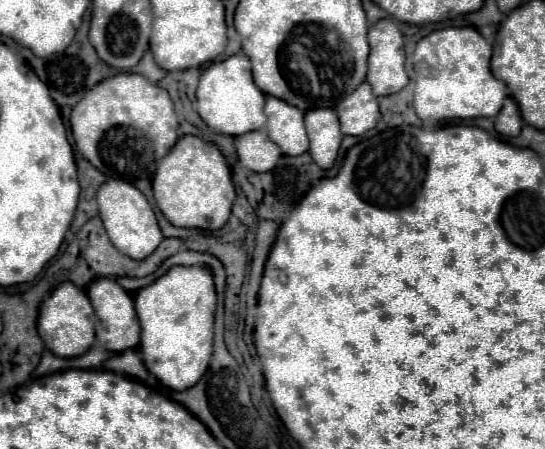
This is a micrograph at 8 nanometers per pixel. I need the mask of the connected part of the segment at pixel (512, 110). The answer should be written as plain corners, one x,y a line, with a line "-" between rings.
507,97
503,103
503,109
495,117
495,131
505,137
515,137
521,131
521,113
513,97

